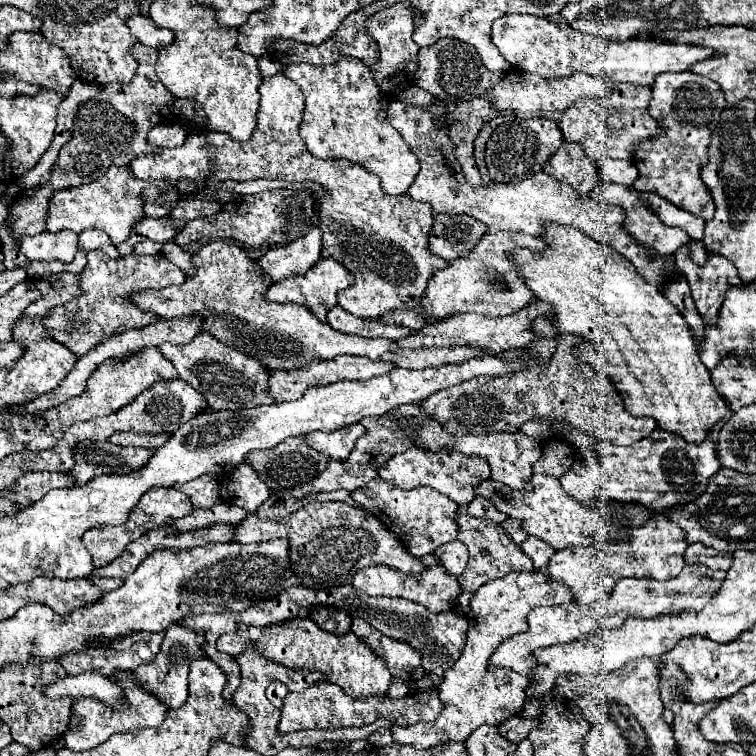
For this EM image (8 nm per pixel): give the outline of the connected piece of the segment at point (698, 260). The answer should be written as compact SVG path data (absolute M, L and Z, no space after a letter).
M691 240L689 246L691 246L691 260L695 260L695 264L703 264L703 260L707 260L707 250L705 250L703 242Z

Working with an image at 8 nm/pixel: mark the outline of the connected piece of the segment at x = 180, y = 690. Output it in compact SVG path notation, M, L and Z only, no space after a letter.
M173 624L171 628L167 628L163 644L161 644L161 652L155 656L155 660L151 664L139 666L135 670L135 676L139 678L139 684L143 684L145 690L151 690L159 700L163 700L171 710L179 708L181 704L185 704L187 700L187 676L189 676L189 666L195 658L203 658L207 656L203 652L203 640L205 640L205 632L193 632L187 626L181 624Z

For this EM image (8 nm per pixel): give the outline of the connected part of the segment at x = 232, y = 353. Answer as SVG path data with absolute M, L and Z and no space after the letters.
M197 334L189 344L185 346L173 346L163 344L159 350L167 356L167 360L173 362L173 366L179 372L181 380L187 380L197 392L209 394L209 410L241 410L241 408L255 408L261 404L275 404L267 392L267 368L251 356L245 356L243 352L237 352L219 340L215 340L211 334Z

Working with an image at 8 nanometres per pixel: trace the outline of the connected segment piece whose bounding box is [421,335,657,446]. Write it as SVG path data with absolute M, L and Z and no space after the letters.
M557 335L557 350L555 350L555 358L551 358L547 364L543 364L543 368L533 368L533 364L531 364L531 368L529 368L527 372L515 372L515 376L477 376L477 378L465 380L465 382L463 382L463 384L459 384L459 386L451 386L451 388L445 388L445 390L441 390L441 392L435 392L433 396L429 396L427 400L423 400L423 402L421 402L421 408L423 408L429 416L433 416L435 420L439 420L447 432L459 432L459 434L467 434L467 432L469 432L469 434L517 432L517 430L519 430L525 422L529 422L529 420L547 420L547 422L555 422L555 420L563 418L563 420L567 420L567 424L573 424L573 428L579 428L579 432L589 432L589 434L591 434L591 436L595 436L597 440L609 440L609 442L613 442L613 444L629 446L629 444L633 444L633 442L637 442L637 440L647 438L647 436L657 428L655 420L651 420L651 418L637 418L637 416L631 416L631 414L627 412L624 402L621 400L619 392L617 392L617 388L615 388L615 386L611 386L611 380L609 380L609 386L607 386L607 376L603 376L603 372L597 372L597 370L592 368L590 364L575 357L573 350L581 342L582 338L579 336Z

